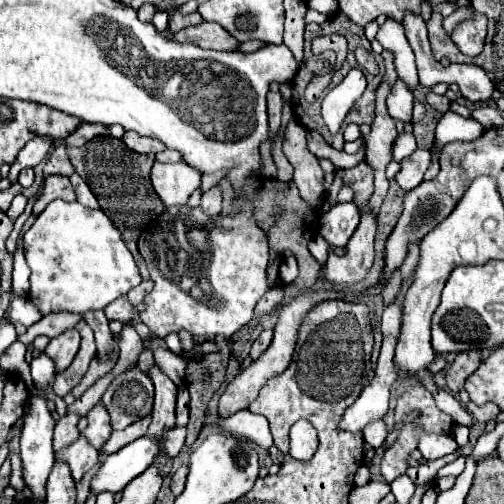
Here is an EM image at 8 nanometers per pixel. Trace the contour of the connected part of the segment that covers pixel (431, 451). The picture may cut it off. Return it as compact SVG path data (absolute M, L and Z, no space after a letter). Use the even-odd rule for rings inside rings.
M420 431L418 449L420 449L424 459L432 461L432 459L440 459L440 457L444 457L448 453L454 453L458 449L458 445L450 435L436 435L436 433Z

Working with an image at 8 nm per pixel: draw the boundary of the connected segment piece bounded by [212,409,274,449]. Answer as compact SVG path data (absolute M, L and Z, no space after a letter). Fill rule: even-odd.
M248 409L239 411L226 419L218 417L212 421L222 431L238 435L254 445L260 445L264 449L270 449L274 445L272 433L268 429L268 421L262 415L251 413Z

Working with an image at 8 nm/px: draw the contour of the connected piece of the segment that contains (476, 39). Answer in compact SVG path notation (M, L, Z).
M476 13L474 21L460 23L460 27L456 27L456 31L452 33L452 41L468 57L480 55L484 39L486 39L486 17L480 13Z

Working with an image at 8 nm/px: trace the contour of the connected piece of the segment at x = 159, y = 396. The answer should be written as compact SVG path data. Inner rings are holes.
M156 363L148 369L148 375L156 387L154 411L152 411L152 423L148 427L148 435L154 435L162 441L162 433L172 429L176 423L176 391L178 391L178 387Z

